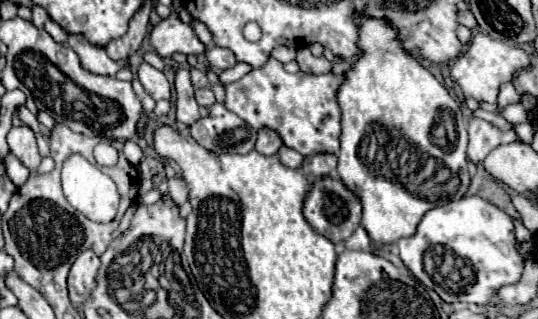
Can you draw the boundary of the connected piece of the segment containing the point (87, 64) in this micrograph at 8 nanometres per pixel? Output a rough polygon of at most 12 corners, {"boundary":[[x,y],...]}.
{"boundary":[[70,35],[68,45],[86,71],[114,75],[128,61],[112,61],[86,37]]}

